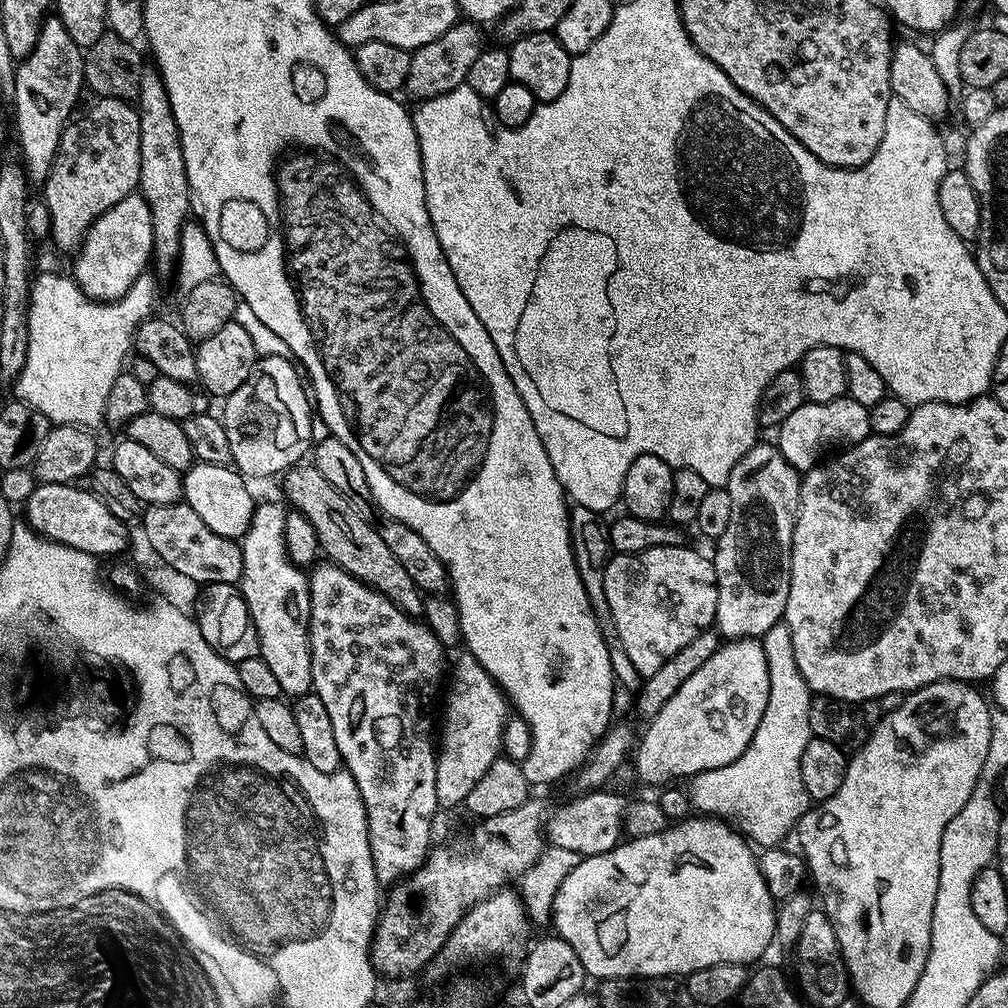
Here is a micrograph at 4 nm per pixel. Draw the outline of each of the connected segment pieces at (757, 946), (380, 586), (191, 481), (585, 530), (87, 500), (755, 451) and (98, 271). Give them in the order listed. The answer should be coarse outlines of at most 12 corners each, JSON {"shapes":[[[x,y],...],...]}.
{"shapes":[[[681,819],[585,856],[550,924],[600,982],[776,940],[753,845]],[[315,463],[283,473],[321,553],[406,615],[422,593]],[[193,463],[183,503],[239,541],[257,501],[235,467]],[[569,509],[572,553],[612,672],[624,689],[642,682],[606,599],[611,557],[603,517]],[[41,484],[22,505],[37,535],[73,553],[116,556],[122,523],[94,494]],[[775,443],[730,470],[711,557],[725,641],[781,623],[802,476]],[[144,197],[86,230],[70,275],[89,298],[122,298],[152,259]]]}

